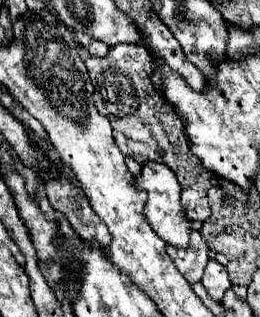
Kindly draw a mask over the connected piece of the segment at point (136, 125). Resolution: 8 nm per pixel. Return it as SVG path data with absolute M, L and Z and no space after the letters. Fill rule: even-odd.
M141 42L117 44L109 48L107 56L85 60L85 66L95 86L93 92L95 106L103 116L111 120L113 136L119 150L139 164L149 160L167 164L177 176L189 218L205 222L211 216L207 190L213 174L207 172L205 166L199 162L199 158L191 154L181 118L153 86L151 72L155 64L151 60L151 54L145 50L145 46Z

